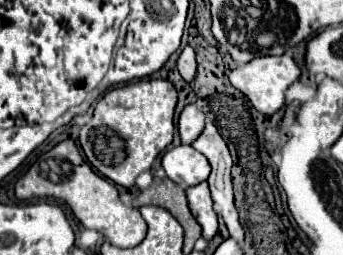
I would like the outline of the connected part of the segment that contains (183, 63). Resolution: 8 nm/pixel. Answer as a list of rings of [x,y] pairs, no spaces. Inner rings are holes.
[[[186,45],[182,49],[176,65],[178,65],[178,71],[180,71],[182,79],[190,83],[194,79],[194,75],[196,75],[196,55],[194,55],[194,49],[190,45]]]

